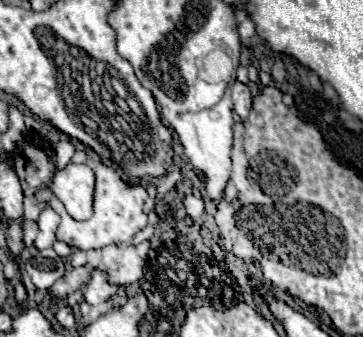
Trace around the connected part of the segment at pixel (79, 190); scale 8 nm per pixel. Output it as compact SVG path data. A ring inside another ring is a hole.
M68 164L56 172L52 182L52 192L60 198L74 220L88 220L92 216L94 172L90 166Z

